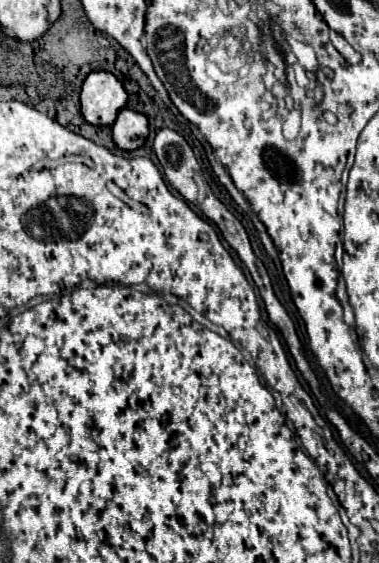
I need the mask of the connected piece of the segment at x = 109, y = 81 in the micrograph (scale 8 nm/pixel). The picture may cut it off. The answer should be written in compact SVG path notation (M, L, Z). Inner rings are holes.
M108 71L90 73L82 85L82 117L94 127L112 125L126 101L128 95L122 83Z

